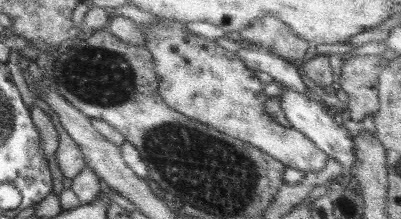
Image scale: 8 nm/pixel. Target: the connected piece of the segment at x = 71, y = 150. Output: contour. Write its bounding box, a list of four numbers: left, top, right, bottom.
[47,110,87,179]

